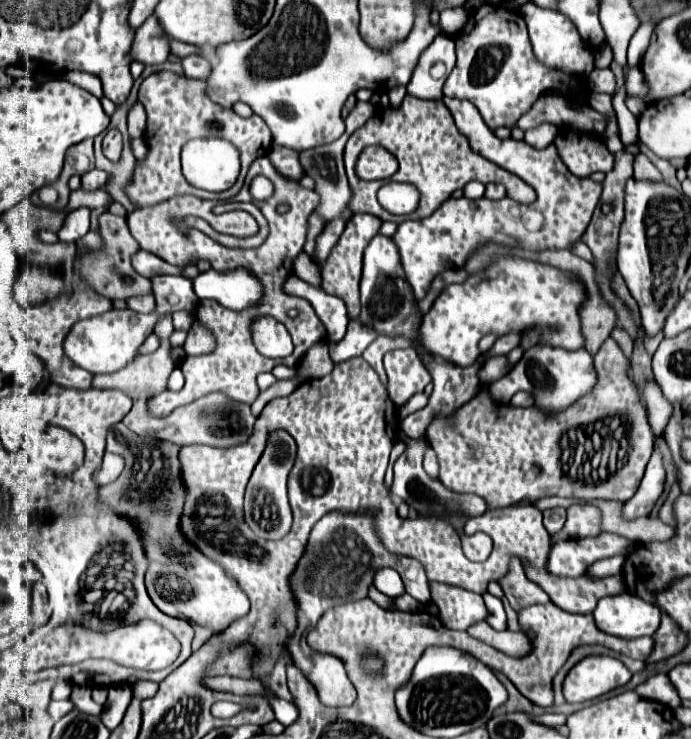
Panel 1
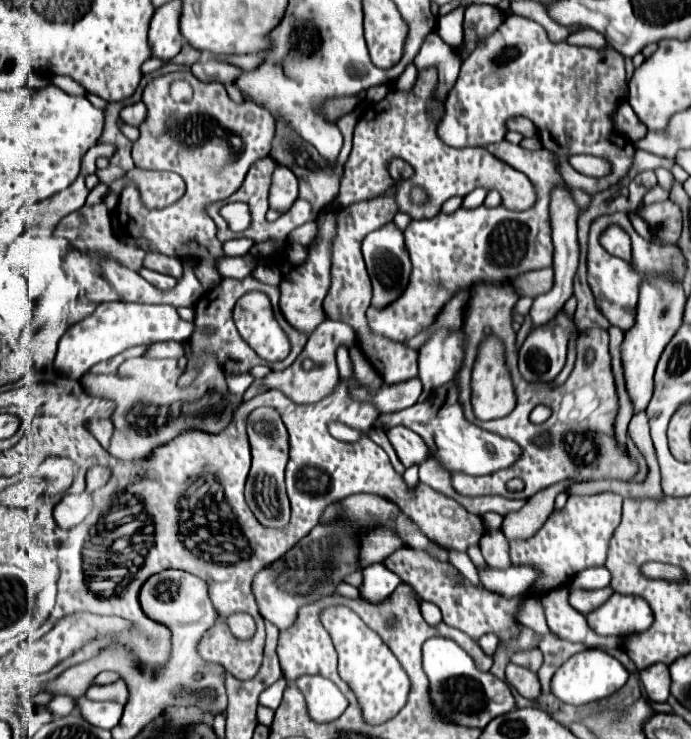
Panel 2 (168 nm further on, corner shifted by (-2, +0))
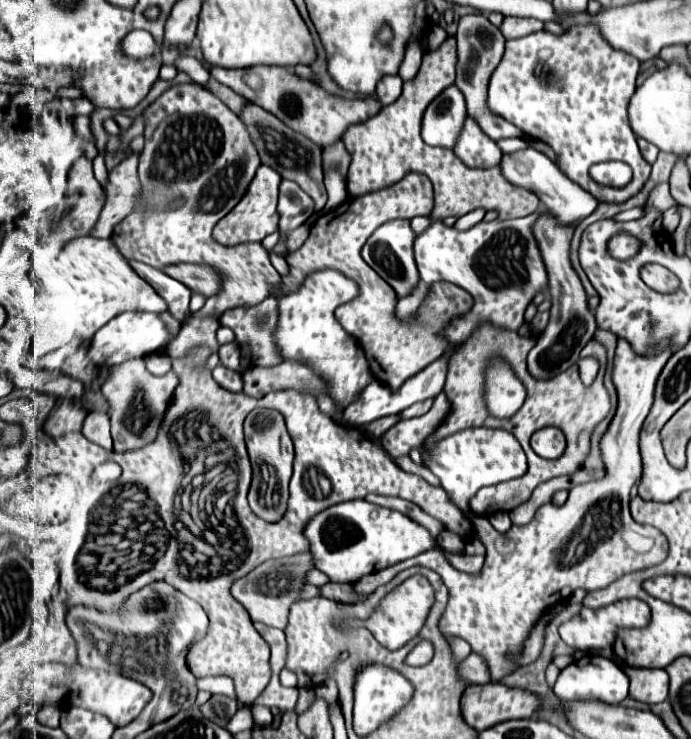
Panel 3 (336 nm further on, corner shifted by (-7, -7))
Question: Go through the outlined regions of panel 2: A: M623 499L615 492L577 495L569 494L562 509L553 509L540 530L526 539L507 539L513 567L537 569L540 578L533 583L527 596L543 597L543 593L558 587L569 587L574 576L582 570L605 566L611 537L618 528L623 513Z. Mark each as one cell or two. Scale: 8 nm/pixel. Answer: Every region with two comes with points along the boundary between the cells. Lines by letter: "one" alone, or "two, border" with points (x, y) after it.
A: one

